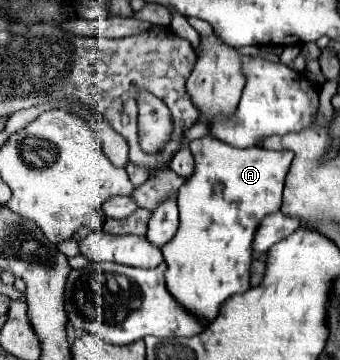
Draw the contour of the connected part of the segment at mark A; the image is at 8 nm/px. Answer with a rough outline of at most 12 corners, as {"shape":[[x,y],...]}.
{"shape":[[193,139],[165,285],[211,323],[249,289],[293,151]]}

